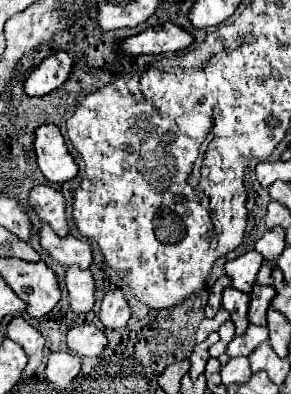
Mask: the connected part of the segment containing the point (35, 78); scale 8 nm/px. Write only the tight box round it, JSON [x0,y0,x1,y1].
[25,51,73,97]

